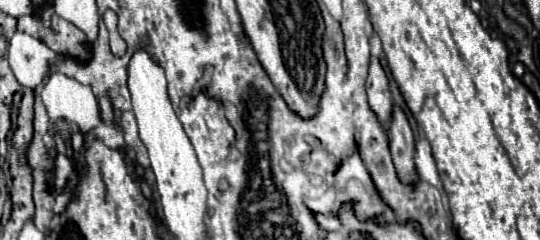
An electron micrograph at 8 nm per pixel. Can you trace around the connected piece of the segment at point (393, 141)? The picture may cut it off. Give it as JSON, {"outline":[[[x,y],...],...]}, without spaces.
{"outline":[[[393,107],[387,133],[389,133],[391,157],[393,157],[399,179],[403,183],[417,181],[417,171],[415,171],[415,163],[413,163],[413,153],[415,153],[413,131],[411,131],[409,121],[401,107]]]}

